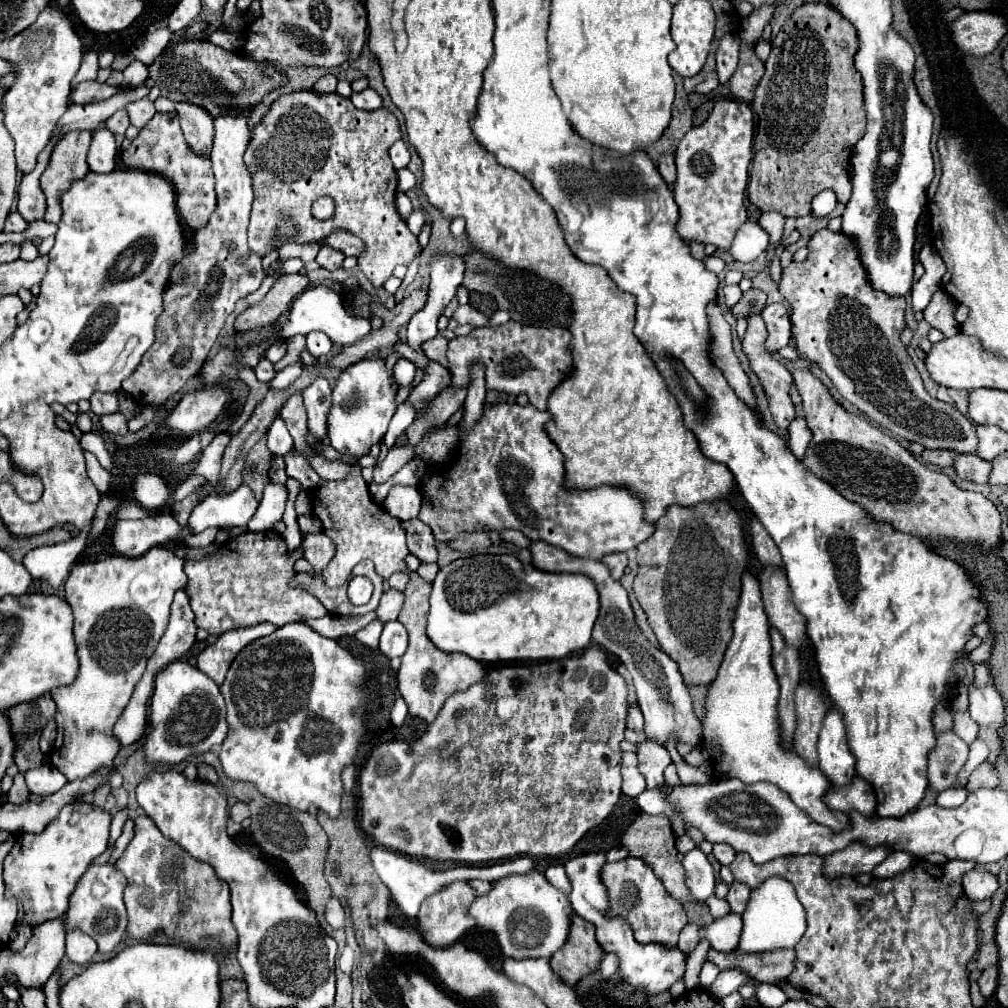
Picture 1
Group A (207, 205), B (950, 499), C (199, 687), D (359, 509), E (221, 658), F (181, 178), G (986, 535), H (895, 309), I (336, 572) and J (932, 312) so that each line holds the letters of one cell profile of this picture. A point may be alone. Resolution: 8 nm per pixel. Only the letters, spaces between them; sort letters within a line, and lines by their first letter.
A F
B G
C
D I
E
H
J

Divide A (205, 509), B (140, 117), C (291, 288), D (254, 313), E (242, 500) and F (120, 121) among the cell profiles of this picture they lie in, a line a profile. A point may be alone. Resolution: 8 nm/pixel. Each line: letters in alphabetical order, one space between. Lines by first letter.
A E
B
C D
F

